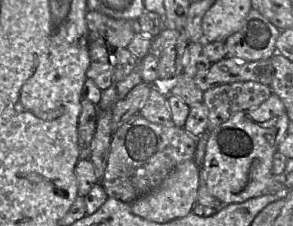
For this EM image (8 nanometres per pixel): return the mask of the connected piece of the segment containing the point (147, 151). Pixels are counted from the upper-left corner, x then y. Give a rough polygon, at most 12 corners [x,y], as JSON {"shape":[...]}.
{"shape":[[136,114],[113,132],[101,184],[132,203],[194,160],[196,138]]}

